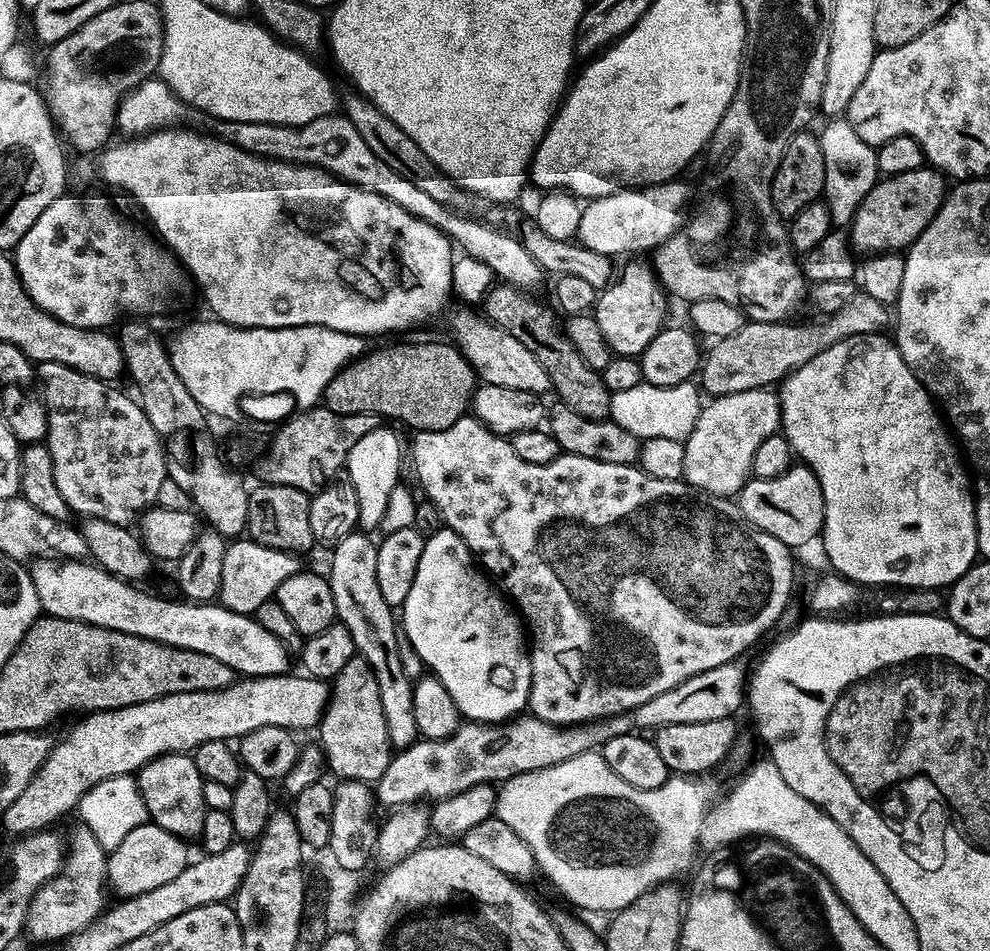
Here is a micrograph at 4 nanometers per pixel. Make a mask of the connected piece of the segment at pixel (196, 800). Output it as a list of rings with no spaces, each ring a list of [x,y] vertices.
[[[171,752],[169,756],[160,756],[157,760],[151,760],[145,768],[140,769],[136,776],[136,786],[144,799],[144,811],[147,819],[151,823],[162,826],[170,834],[181,838],[199,837],[204,821],[204,782],[205,779],[200,775],[195,759],[191,755]]]

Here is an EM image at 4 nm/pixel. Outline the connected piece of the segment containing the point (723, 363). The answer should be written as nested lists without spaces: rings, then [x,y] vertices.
[[[857,294],[846,302],[833,316],[823,317],[821,324],[796,324],[797,322],[758,322],[748,320],[738,334],[715,341],[712,349],[705,351],[698,369],[698,384],[709,397],[725,396],[731,392],[772,388],[779,385],[798,366],[806,366],[810,358],[822,354],[834,342],[851,336],[874,336],[883,333],[884,323],[890,320],[889,309],[882,302],[874,302]]]

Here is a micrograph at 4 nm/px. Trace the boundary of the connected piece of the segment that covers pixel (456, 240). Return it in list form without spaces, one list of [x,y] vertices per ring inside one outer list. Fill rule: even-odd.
[[[326,114],[322,118],[314,118],[310,122],[298,125],[216,120],[214,126],[216,126],[214,128],[215,135],[219,136],[221,140],[230,142],[238,150],[246,150],[255,156],[265,156],[268,160],[285,160],[287,164],[308,164],[311,168],[322,168],[338,180],[345,180],[348,184],[370,190],[374,194],[402,206],[402,210],[414,214],[414,218],[425,220],[436,227],[438,231],[444,233],[452,241],[453,245],[460,247],[461,244],[464,247],[461,248],[463,255],[473,256],[478,262],[486,265],[497,281],[511,284],[514,288],[532,290],[532,287],[540,279],[545,279],[546,273],[544,269],[538,266],[538,262],[534,262],[534,258],[530,258],[528,251],[520,247],[520,241],[515,235],[509,234],[507,231],[487,222],[479,224],[478,221],[472,220],[476,218],[469,218],[467,215],[453,212],[452,209],[434,202],[434,198],[430,198],[430,194],[425,194],[424,191],[418,190],[418,186],[414,186],[414,182],[406,182],[406,178],[402,178],[402,174],[394,174],[394,170],[390,170],[390,166],[386,166],[386,162],[380,161],[374,155],[374,150],[370,150],[370,146],[366,146],[366,141],[358,135],[358,130],[354,130],[352,123],[343,114],[337,114],[337,116]]]

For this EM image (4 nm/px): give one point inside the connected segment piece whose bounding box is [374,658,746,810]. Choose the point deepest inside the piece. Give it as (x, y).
(432, 770)

